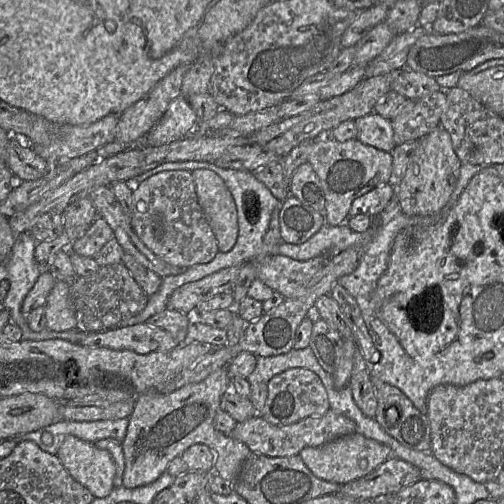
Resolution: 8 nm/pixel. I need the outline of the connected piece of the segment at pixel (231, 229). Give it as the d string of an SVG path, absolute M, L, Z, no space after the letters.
M209 169L193 171L199 203L215 234L218 249L229 252L235 245L238 233L238 217L234 199L223 179Z

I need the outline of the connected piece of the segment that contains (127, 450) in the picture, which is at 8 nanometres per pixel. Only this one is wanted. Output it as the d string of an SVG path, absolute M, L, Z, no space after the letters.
M222 367L198 383L168 394L144 393L137 397L122 448L125 457L123 485L137 488L150 484L166 472L168 464L194 444L204 444L215 454L213 473L234 482L241 465L251 453L248 446L218 431L214 417L223 395L230 390L228 368Z

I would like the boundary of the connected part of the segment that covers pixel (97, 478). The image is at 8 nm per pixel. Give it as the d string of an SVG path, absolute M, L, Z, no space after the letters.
M73 435L65 437L57 456L69 474L95 498L107 497L114 488L116 465L106 450Z

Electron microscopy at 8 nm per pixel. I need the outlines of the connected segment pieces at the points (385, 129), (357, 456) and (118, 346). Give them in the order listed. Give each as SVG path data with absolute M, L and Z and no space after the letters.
M372 112L354 120L357 139L379 150L391 152L396 144L391 120Z
M355 432L319 447L305 447L299 454L304 464L316 477L344 485L362 478L378 468L391 458L391 449Z
M147 323L117 327L104 332L80 333L80 341L77 344L113 350L130 350L141 355L170 351L179 346L168 331Z

